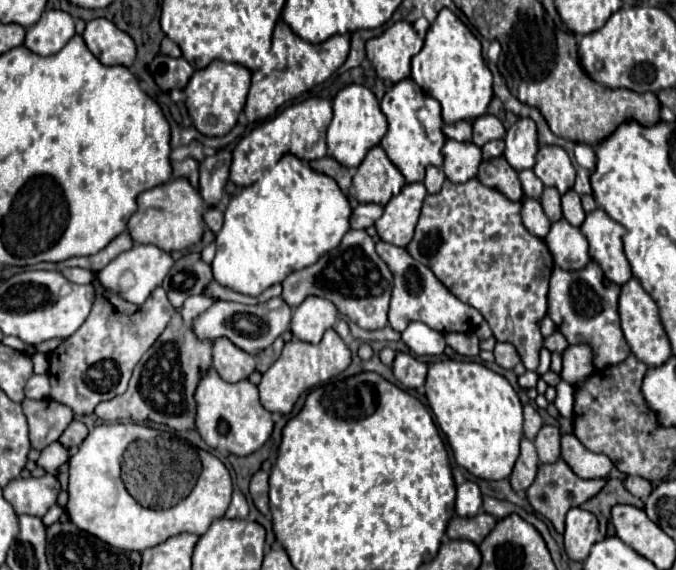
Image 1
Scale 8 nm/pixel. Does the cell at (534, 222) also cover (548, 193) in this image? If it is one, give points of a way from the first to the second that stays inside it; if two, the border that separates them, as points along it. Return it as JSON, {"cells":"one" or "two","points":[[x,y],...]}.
{"cells":"two","points":[[540,200],[542,209],[545,211],[547,218],[549,218],[549,220],[552,223]]}

